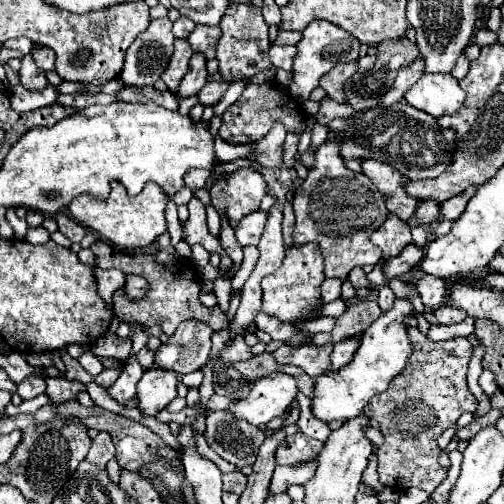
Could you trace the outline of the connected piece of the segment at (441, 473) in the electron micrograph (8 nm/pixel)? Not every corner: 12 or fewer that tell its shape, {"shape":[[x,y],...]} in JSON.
{"shape":[[409,328],[405,372],[377,418],[381,484],[431,494],[447,478],[437,436],[477,400],[467,338]]}

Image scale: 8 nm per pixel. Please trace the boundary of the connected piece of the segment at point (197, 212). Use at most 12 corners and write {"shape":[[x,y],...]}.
{"shape":[[193,196],[183,224],[187,244],[201,244],[211,254],[225,252],[209,234],[203,202]]}

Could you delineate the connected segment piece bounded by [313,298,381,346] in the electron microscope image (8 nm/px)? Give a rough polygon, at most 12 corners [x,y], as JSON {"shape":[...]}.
{"shape":[[373,298],[349,304],[333,332],[315,334],[315,346],[337,344],[367,330],[381,308]]}

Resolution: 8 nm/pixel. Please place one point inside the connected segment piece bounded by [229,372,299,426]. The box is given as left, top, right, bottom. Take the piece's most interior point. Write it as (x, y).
(271, 396)

